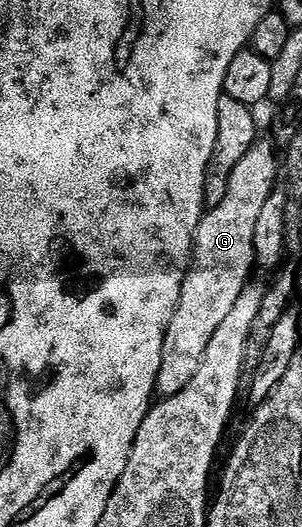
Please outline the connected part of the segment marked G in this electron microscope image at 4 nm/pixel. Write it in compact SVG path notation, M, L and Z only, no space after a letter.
M256 142L255 147L245 153L244 159L229 176L229 189L226 190L221 205L210 208L195 230L190 270L183 280L173 321L165 333L161 369L157 373L155 386L160 396L181 393L181 389L185 389L185 385L189 385L189 381L197 377L197 369L201 369L201 361L205 357L205 349L209 349L209 341L213 341L213 333L221 329L221 321L229 317L233 305L237 305L237 297L241 297L241 293L249 286L250 279L247 278L251 275L251 267L256 266L253 232L257 230L257 216L265 206L265 201L269 201L269 193L277 187L276 148L270 142L263 142Z

